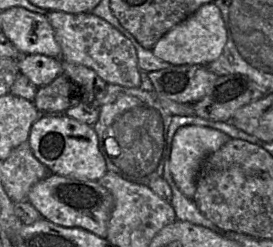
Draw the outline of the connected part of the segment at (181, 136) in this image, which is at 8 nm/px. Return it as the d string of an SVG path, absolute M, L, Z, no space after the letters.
M187 125L180 127L171 147L170 171L178 189L189 199L196 192L196 181L205 158L231 138L213 128Z

